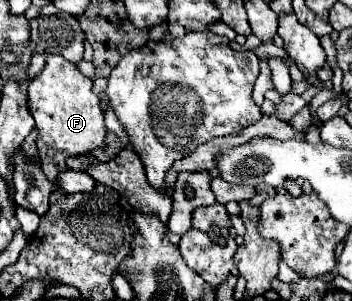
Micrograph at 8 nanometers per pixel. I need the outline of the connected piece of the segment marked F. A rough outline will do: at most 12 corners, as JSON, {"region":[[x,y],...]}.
{"region":[[46,54],[28,84],[40,166],[104,146],[100,98],[76,64]]}

